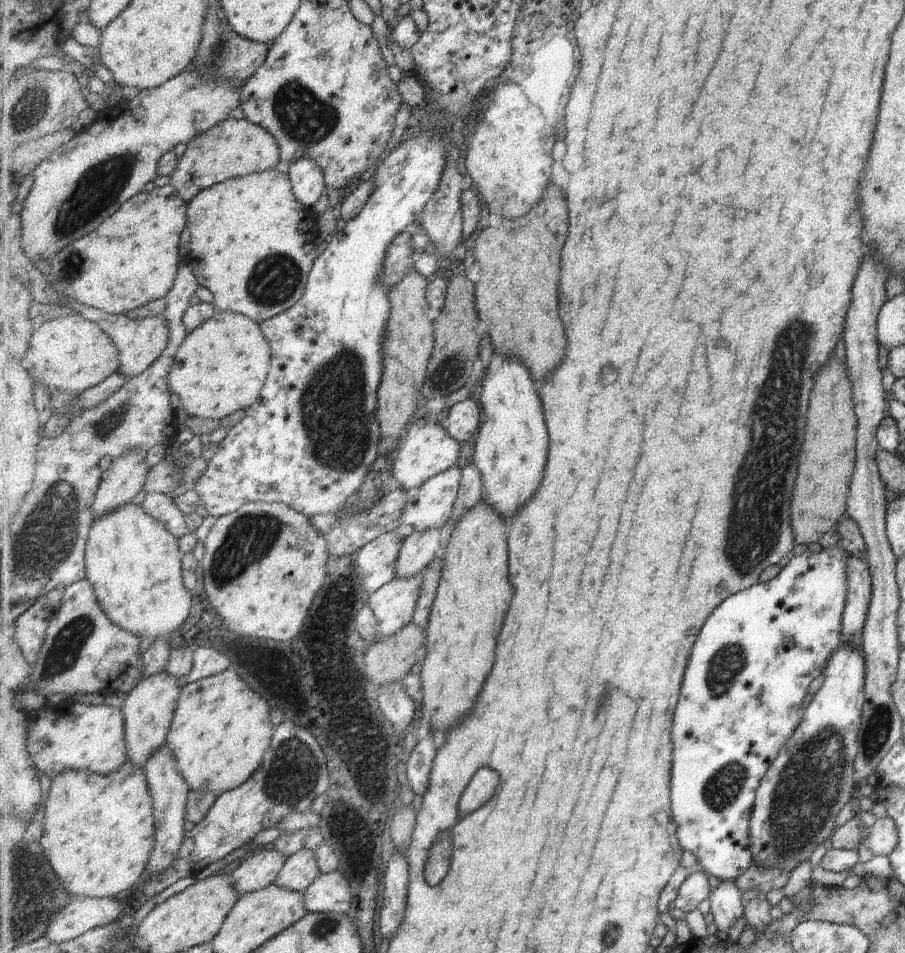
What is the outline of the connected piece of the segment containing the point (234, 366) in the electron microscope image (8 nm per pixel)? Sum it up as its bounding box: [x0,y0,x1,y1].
[168,310,273,420]

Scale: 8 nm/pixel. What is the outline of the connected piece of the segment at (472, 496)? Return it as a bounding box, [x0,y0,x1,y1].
[440,463,484,548]

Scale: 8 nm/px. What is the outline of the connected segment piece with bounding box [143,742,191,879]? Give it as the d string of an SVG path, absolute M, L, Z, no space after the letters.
M167 742L143 766L152 797L154 798L154 815L156 816L156 841L151 853L150 862L146 866L146 876L165 872L173 867L178 852L186 839L185 820L187 820L187 803L191 788L181 774L178 758Z

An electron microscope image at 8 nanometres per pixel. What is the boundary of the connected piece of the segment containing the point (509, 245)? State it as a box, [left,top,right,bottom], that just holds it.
[475,184,569,382]

